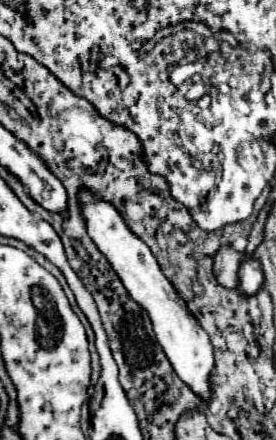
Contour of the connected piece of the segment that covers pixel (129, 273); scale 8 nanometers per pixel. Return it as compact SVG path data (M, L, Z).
M82 190L78 194L82 204L82 214L86 220L86 228L98 250L108 258L116 274L120 276L122 284L130 292L130 296L150 314L150 320L154 324L156 340L162 346L166 358L170 360L174 372L178 378L188 384L188 388L198 394L200 400L208 402L212 400L212 388L210 388L210 376L214 370L214 348L210 344L208 334L198 324L198 320L190 314L186 302L178 296L174 286L168 282L168 278L162 274L154 254L150 248L130 232L124 218L116 212L116 208L100 198L96 198L90 190Z

